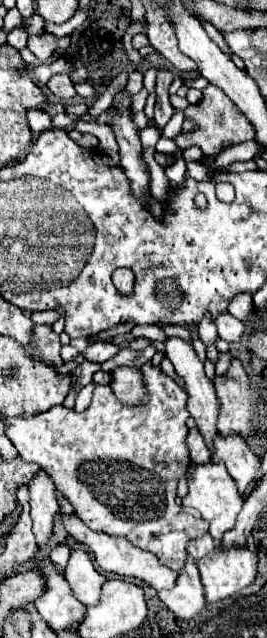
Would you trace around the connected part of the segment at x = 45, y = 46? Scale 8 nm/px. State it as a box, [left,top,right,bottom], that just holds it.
[28,33,70,59]

